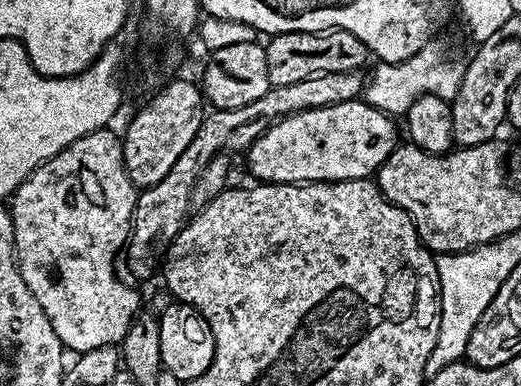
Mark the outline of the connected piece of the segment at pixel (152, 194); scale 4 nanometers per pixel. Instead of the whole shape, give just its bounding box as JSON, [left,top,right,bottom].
[127,71,367,277]

